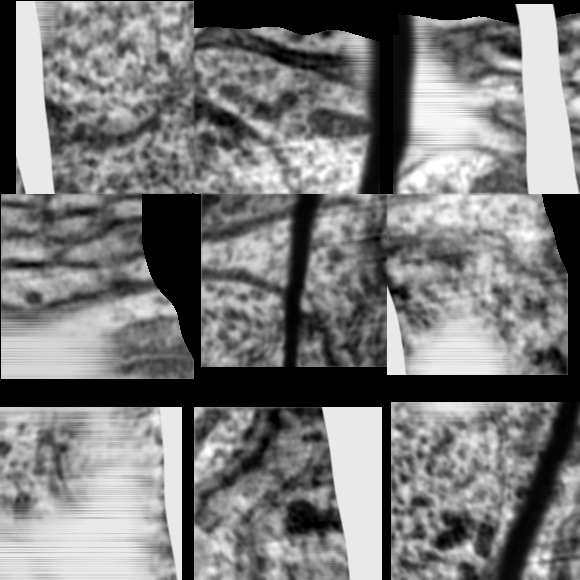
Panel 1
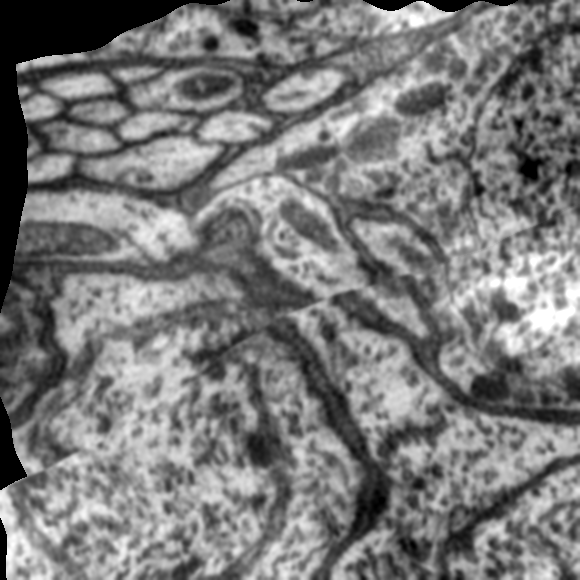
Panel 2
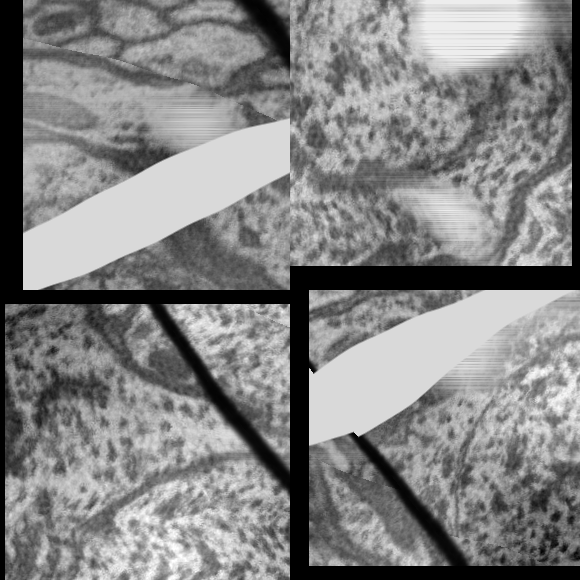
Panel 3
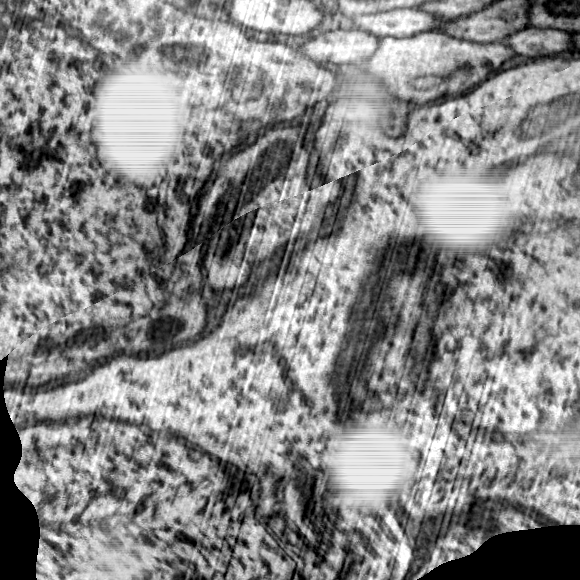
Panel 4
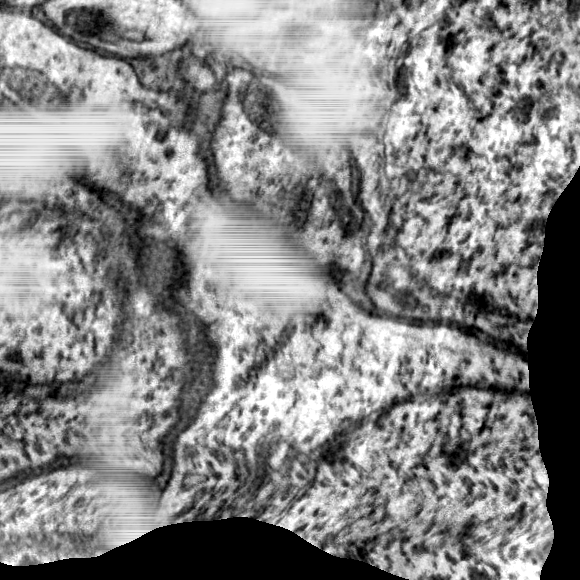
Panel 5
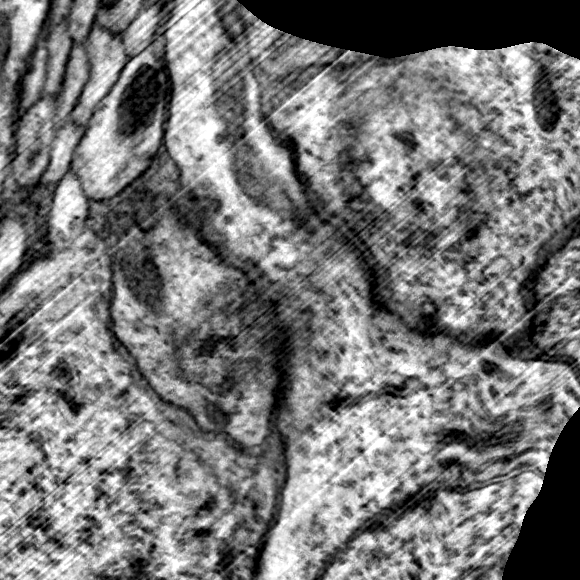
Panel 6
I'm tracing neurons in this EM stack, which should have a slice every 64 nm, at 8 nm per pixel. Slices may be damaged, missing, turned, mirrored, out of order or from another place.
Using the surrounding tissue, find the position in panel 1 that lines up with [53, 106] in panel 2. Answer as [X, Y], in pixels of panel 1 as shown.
[105, 210]

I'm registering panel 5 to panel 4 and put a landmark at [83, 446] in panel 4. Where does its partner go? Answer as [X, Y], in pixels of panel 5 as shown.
[482, 416]

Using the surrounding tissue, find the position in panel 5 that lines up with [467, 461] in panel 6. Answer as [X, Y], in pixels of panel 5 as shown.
[283, 473]

